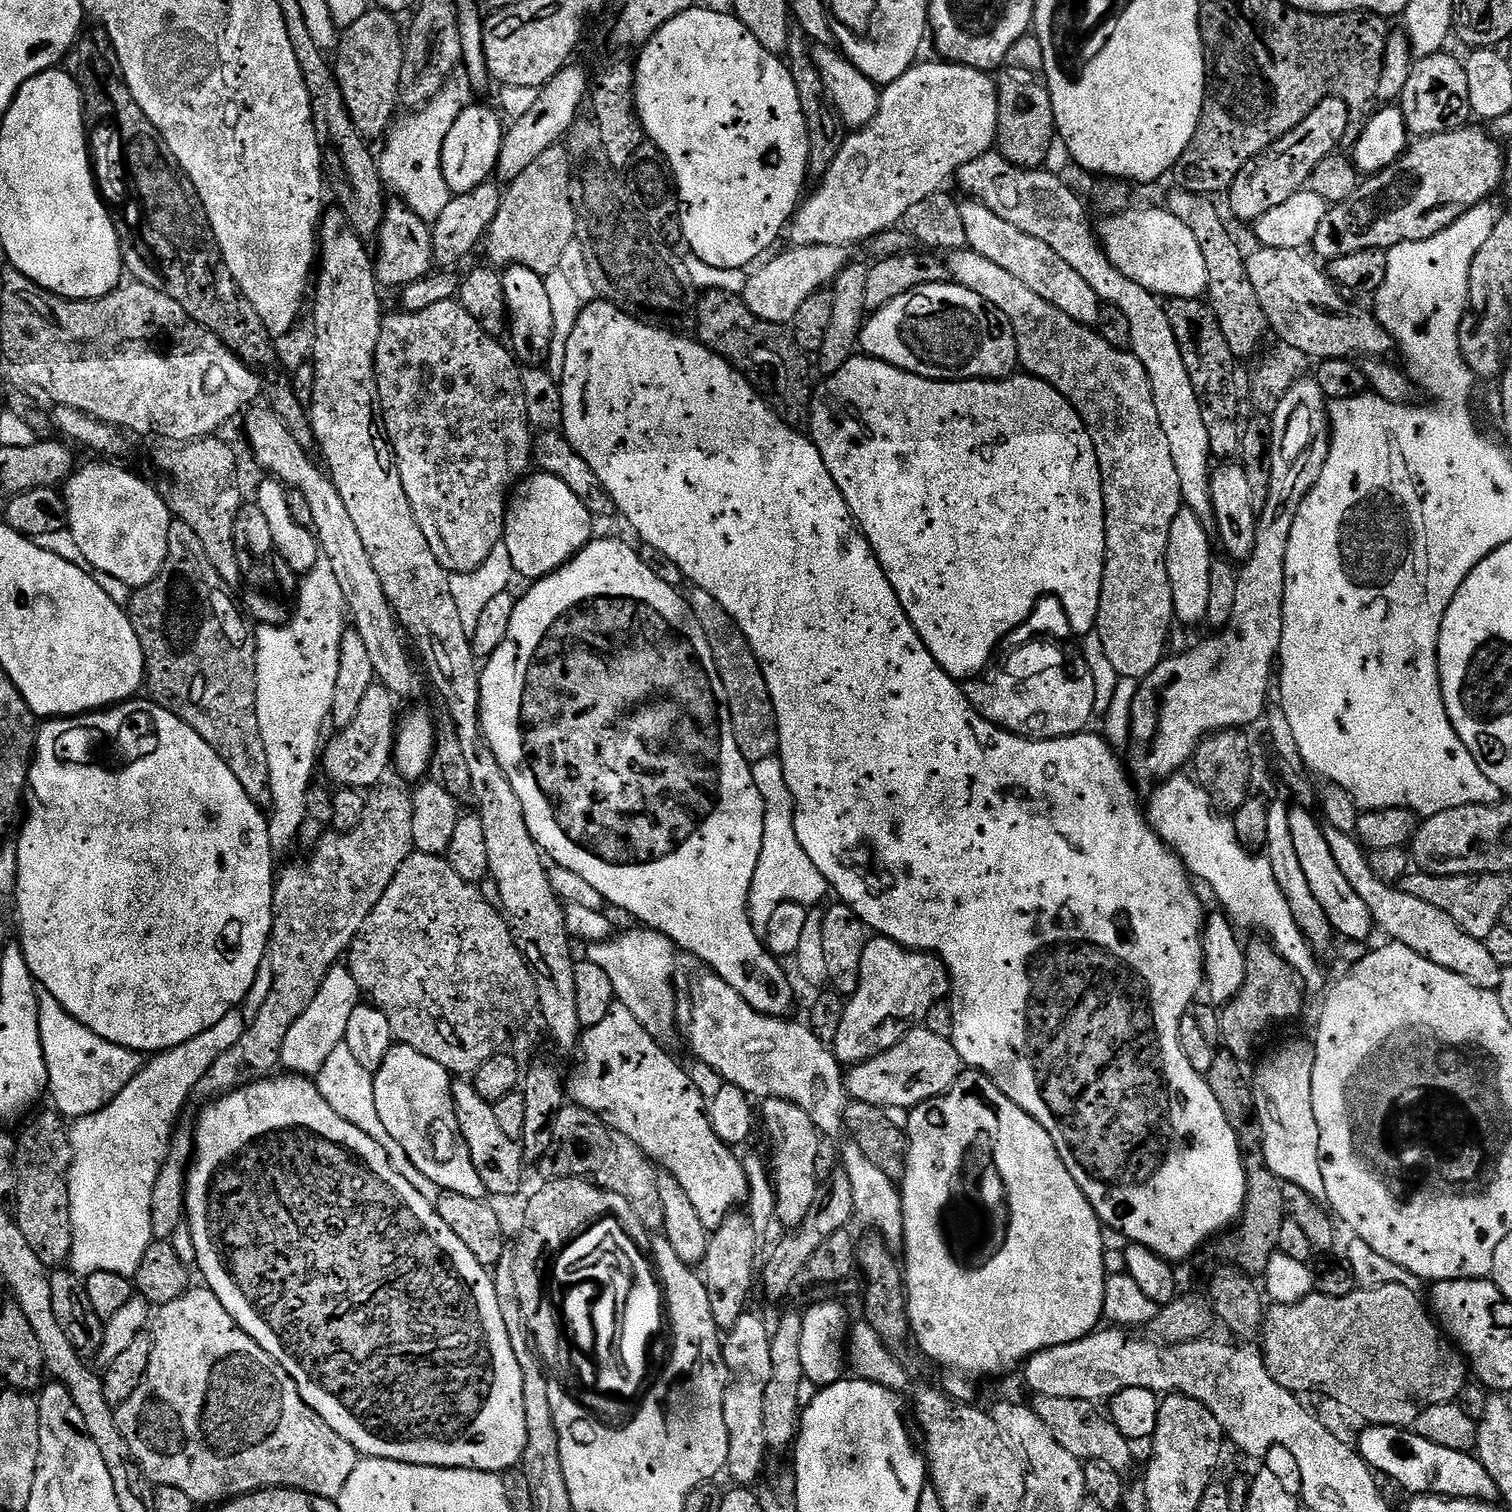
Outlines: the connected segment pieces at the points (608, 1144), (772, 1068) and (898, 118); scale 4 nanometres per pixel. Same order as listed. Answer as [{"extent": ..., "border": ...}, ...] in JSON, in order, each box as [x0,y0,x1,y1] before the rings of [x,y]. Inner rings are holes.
[{"extent":[538,1106,664,1234],"border":[[[565,1106],[560,1111],[558,1118],[554,1118],[552,1123],[550,1146],[547,1148],[546,1154],[540,1157],[538,1167],[540,1167],[540,1172],[544,1175],[545,1181],[590,1178],[592,1183],[599,1188],[604,1188],[608,1192],[626,1198],[630,1210],[634,1210],[634,1214],[638,1214],[638,1222],[642,1222],[642,1226],[647,1228],[649,1233],[656,1234],[663,1229],[664,1219],[662,1218],[662,1198],[658,1195],[657,1165],[644,1155],[642,1149],[634,1146],[634,1142],[630,1142],[630,1138],[626,1138],[626,1134],[606,1126],[606,1122],[599,1120],[590,1110]]]},{"extent":[676,970,850,1138],"border":[[[700,970],[697,976],[692,976],[688,980],[688,985],[683,989],[682,987],[676,994],[676,1023],[684,1032],[688,1035],[688,1044],[692,1047],[693,1057],[697,1061],[705,1063],[706,1066],[710,1066],[713,1070],[717,1071],[724,1079],[725,1084],[733,1084],[738,1086],[743,1092],[747,1092],[749,1097],[757,1098],[761,1101],[765,1100],[793,1100],[798,1106],[802,1106],[802,1110],[806,1110],[806,1114],[810,1114],[810,1122],[814,1122],[814,1126],[825,1137],[836,1138],[839,1137],[839,1132],[845,1131],[844,1127],[844,1110],[850,1103],[850,1097],[844,1090],[844,1072],[842,1071],[842,1065],[836,1058],[836,1053],[829,1045],[822,1043],[816,1035],[812,1033],[811,1028],[807,1023],[800,1022],[795,1024],[792,1018],[781,1018],[779,1016],[763,1016],[758,1010],[754,1010],[754,1006],[750,1006],[745,1000],[740,997],[738,990],[734,990],[734,986],[726,986],[726,982],[722,982],[722,978],[717,976],[715,972],[711,970]]]},{"extent":[786,63,998,248],"border":[[[939,63],[913,64],[902,78],[881,91],[880,105],[872,123],[845,135],[838,158],[834,158],[830,170],[819,181],[820,189],[801,203],[790,221],[786,236],[792,239],[795,247],[804,248],[808,244],[853,246],[866,239],[868,232],[891,229],[903,221],[910,206],[941,191],[963,164],[993,151],[998,126],[996,80],[989,73],[967,68],[965,64]],[[848,212],[856,212],[856,220]]]}]

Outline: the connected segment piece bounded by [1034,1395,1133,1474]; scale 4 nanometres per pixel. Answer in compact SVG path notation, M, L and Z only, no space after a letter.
M1037 1395L1035 1397L1034 1411L1042 1422L1046 1422L1046 1427L1050 1429L1050 1434L1054 1434L1054 1442L1062 1446L1074 1458L1082 1462L1097 1460L1106 1466L1110 1466L1114 1471L1121 1474L1127 1473L1127 1468L1132 1464L1133 1445L1114 1426L1114 1422L1107 1415L1099 1412L1097 1405L1091 1400L1079 1400L1078 1398L1052 1398Z

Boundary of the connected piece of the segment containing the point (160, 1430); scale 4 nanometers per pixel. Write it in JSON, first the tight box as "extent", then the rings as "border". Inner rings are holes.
{"extent":[115,1286,358,1506],"border":[[[206,1286],[199,1287],[189,1287],[187,1292],[174,1298],[174,1302],[159,1305],[157,1312],[160,1313],[157,1316],[155,1313],[154,1320],[155,1323],[157,1320],[160,1325],[154,1328],[148,1373],[138,1386],[138,1390],[134,1390],[134,1394],[130,1394],[130,1398],[126,1398],[126,1402],[122,1402],[115,1409],[116,1424],[120,1427],[120,1433],[126,1438],[126,1446],[130,1446],[134,1458],[144,1467],[144,1473],[148,1475],[148,1479],[152,1481],[153,1485],[178,1486],[178,1490],[190,1494],[190,1498],[197,1506],[204,1506],[204,1504],[219,1506],[235,1497],[247,1496],[250,1492],[258,1492],[265,1488],[296,1488],[300,1492],[310,1493],[311,1496],[329,1498],[340,1496],[342,1486],[346,1486],[350,1474],[354,1474],[354,1466],[358,1463],[356,1448],[350,1446],[350,1442],[346,1442],[346,1438],[334,1434],[334,1430],[330,1430],[330,1426],[326,1426],[326,1422],[322,1422],[320,1415],[314,1410],[310,1410],[310,1406],[306,1406],[306,1402],[302,1398],[298,1386],[290,1378],[290,1374],[286,1374],[286,1370],[279,1362],[270,1358],[270,1354],[266,1354],[266,1350],[262,1350],[262,1346],[258,1346],[258,1342],[254,1342],[254,1338],[247,1336],[238,1327],[234,1318],[230,1318],[230,1314],[226,1314],[226,1306],[222,1306],[222,1302],[218,1302],[216,1295]]]}

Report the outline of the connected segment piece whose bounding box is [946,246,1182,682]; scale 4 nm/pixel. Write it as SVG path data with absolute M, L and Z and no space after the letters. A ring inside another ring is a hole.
M965 246L947 253L946 263L948 275L955 283L966 290L974 290L974 294L1006 314L1016 335L1019 367L1061 392L1073 404L1088 428L1094 450L1098 454L1106 518L1102 598L1094 631L1101 638L1106 657L1120 678L1137 682L1144 680L1165 659L1168 631L1174 625L1174 598L1166 570L1166 546L1170 542L1174 518L1180 515L1182 507L1178 470L1174 470L1170 442L1162 431L1162 422L1158 422L1150 378L1142 362L1138 362L1131 351L1110 346L1110 342L1100 337L1095 327L1074 322L1074 318L1062 314L1062 310L1046 302L1046 298L1038 298L1030 286L1022 286L1014 274L1002 270L1002 266L990 262L990 258L982 258L982 254Z

